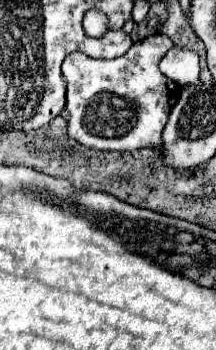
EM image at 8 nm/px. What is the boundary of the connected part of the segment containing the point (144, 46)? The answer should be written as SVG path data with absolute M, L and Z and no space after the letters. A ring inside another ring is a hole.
M155 33L133 43L133 47L115 59L95 59L85 53L73 53L63 61L67 83L67 133L85 147L103 151L135 151L141 147L159 147L161 131L169 119L171 105L181 87L159 71L159 61L173 47L173 41Z

